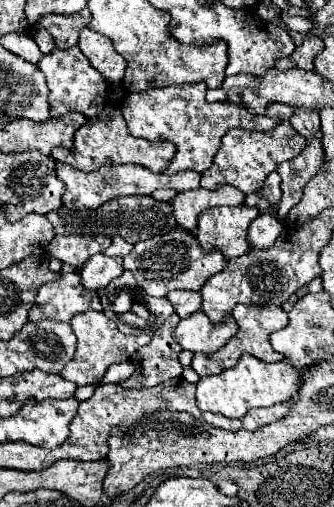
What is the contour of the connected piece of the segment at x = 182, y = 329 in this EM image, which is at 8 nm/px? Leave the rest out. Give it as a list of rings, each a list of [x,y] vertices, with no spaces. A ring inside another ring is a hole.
[[[201,311],[181,319],[173,331],[175,341],[193,353],[215,353],[237,333],[237,323],[229,317],[223,325],[211,323]]]

